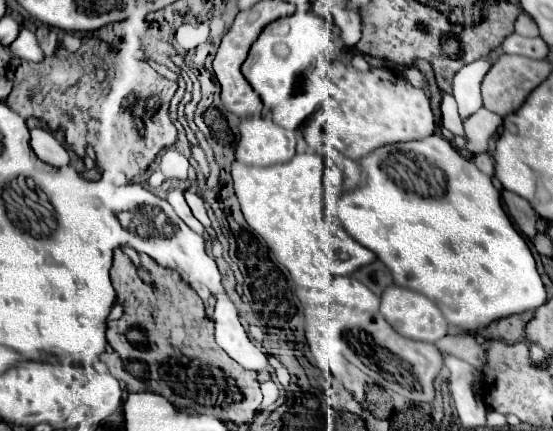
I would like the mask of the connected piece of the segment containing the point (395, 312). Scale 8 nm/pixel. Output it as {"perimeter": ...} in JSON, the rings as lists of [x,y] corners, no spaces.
{"perimeter":[[[389,286],[381,296],[381,314],[405,338],[437,342],[447,334],[441,310],[423,294],[401,286]]]}

